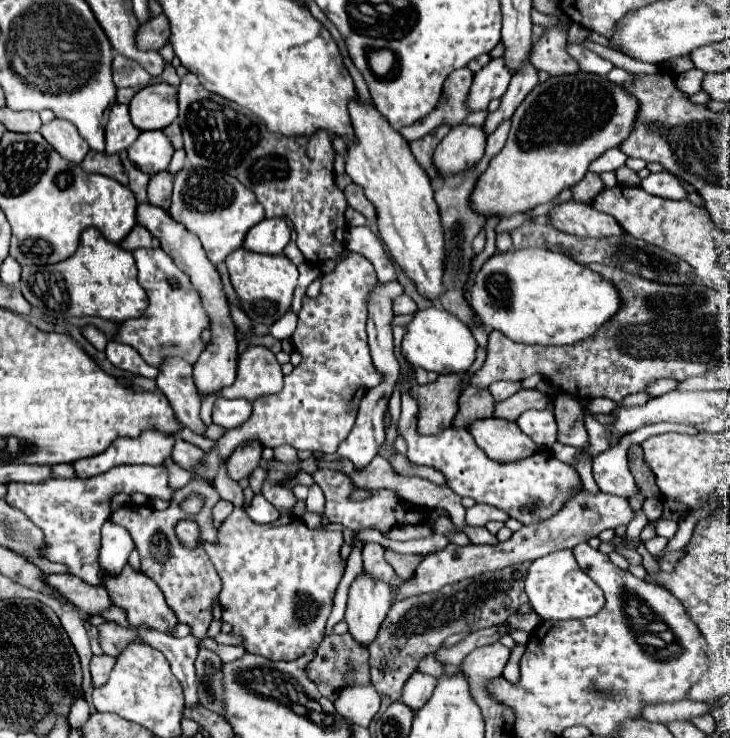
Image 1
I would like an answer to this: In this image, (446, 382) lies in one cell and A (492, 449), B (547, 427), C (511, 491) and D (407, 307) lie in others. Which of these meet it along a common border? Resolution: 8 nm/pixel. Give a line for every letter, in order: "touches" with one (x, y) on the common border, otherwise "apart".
A: apart
B: apart
C: touches (417, 416)
D: apart

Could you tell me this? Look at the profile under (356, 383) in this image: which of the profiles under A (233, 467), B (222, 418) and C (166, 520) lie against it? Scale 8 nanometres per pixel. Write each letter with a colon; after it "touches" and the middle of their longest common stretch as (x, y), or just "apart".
A: touches (242, 445)
B: touches (244, 421)
C: touches (201, 479)

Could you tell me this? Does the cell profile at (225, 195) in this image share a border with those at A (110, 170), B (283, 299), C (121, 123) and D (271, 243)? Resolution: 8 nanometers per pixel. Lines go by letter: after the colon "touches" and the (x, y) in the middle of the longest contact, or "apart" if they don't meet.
A: apart
B: touches (231, 252)
C: apart
D: touches (250, 229)

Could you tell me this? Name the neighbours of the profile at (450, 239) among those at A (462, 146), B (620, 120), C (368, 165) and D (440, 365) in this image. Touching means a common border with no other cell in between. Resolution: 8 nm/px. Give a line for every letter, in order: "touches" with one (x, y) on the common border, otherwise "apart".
A: touches (472, 167)
B: touches (484, 171)
C: touches (443, 243)
D: touches (454, 314)

